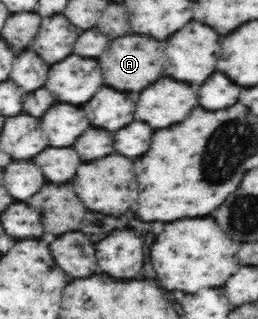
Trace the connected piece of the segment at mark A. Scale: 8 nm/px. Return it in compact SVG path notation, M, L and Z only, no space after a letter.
M122 36L110 42L110 48L98 58L104 74L104 82L110 88L116 90L128 90L128 92L140 92L146 86L150 86L154 80L162 76L162 64L164 64L164 44L160 40L152 40L146 36Z

